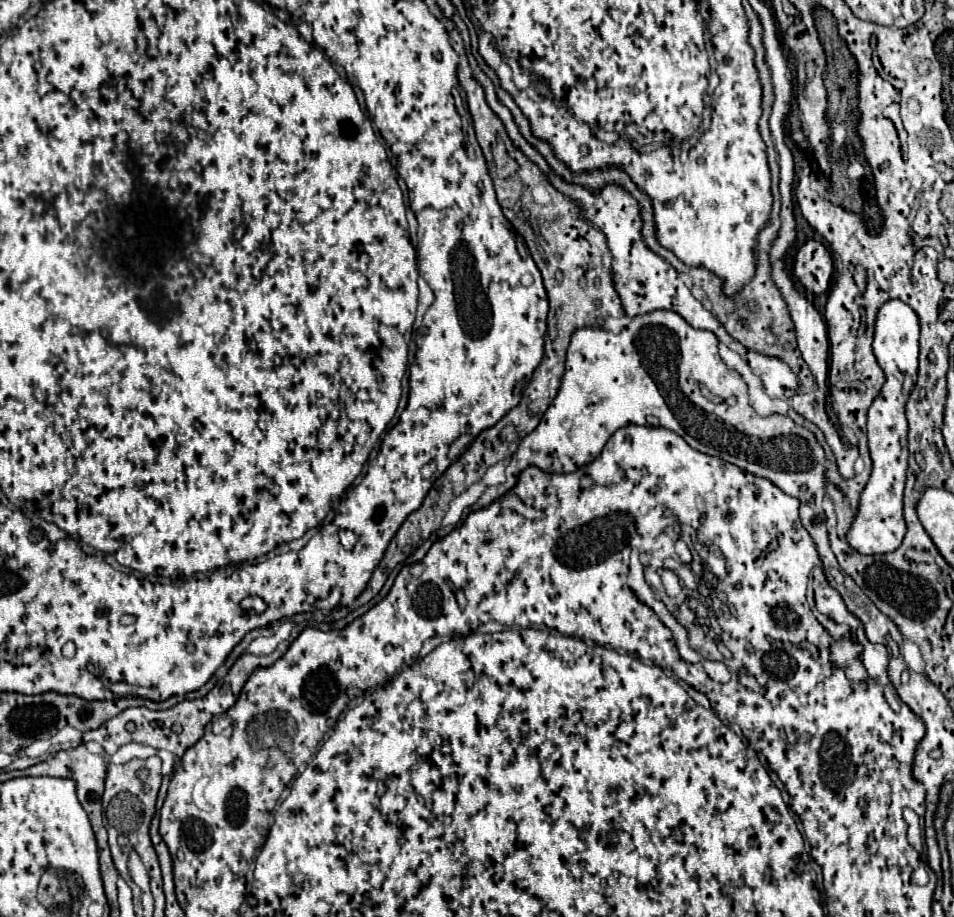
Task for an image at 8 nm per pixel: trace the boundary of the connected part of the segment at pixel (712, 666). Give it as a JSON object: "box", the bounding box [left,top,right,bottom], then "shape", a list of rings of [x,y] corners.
{"box":[703,662,731,687],"shape":[[[703,662],[703,668],[705,668],[705,672],[715,681],[709,682],[706,687],[716,687],[716,682],[729,682],[731,680],[731,674],[719,662]]]}

